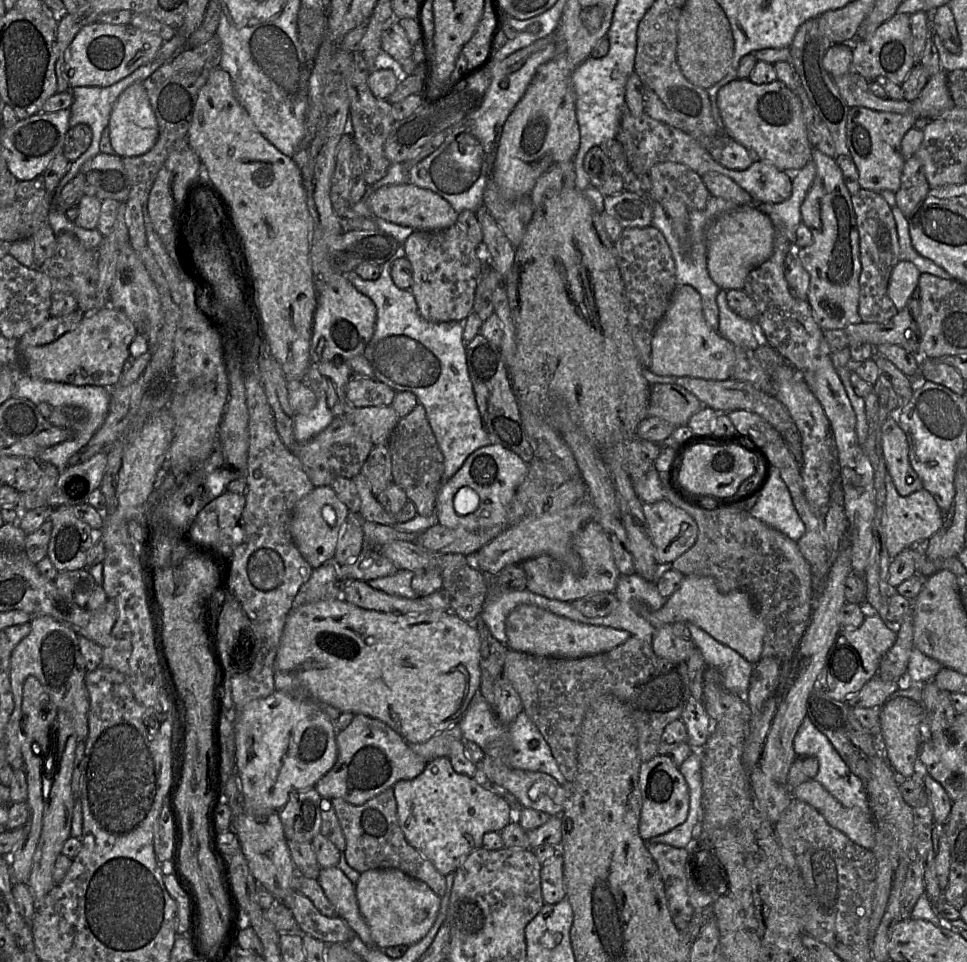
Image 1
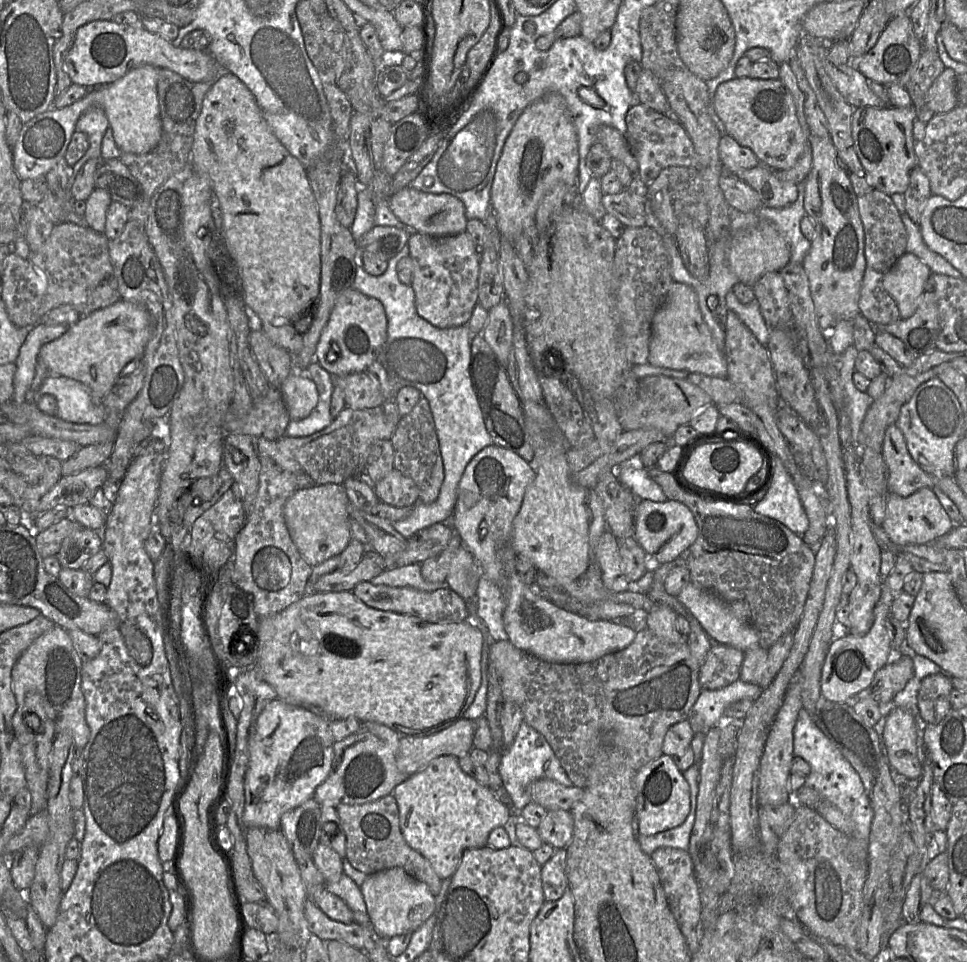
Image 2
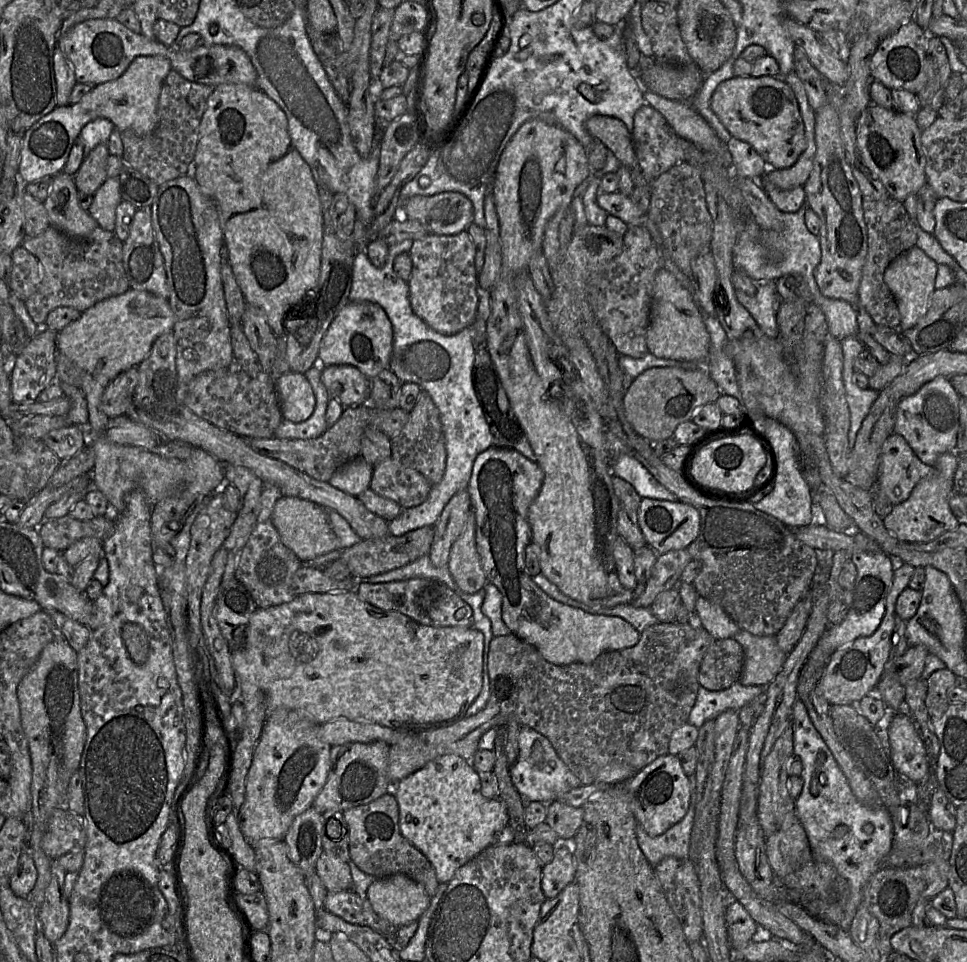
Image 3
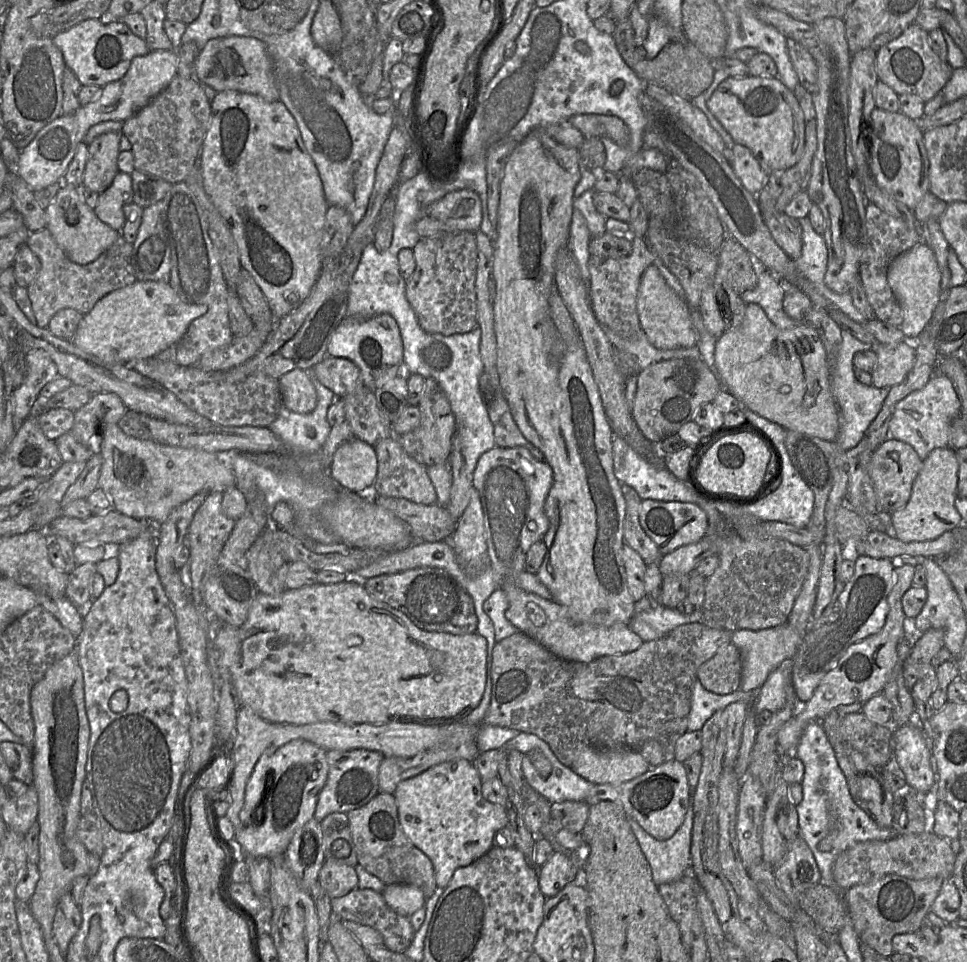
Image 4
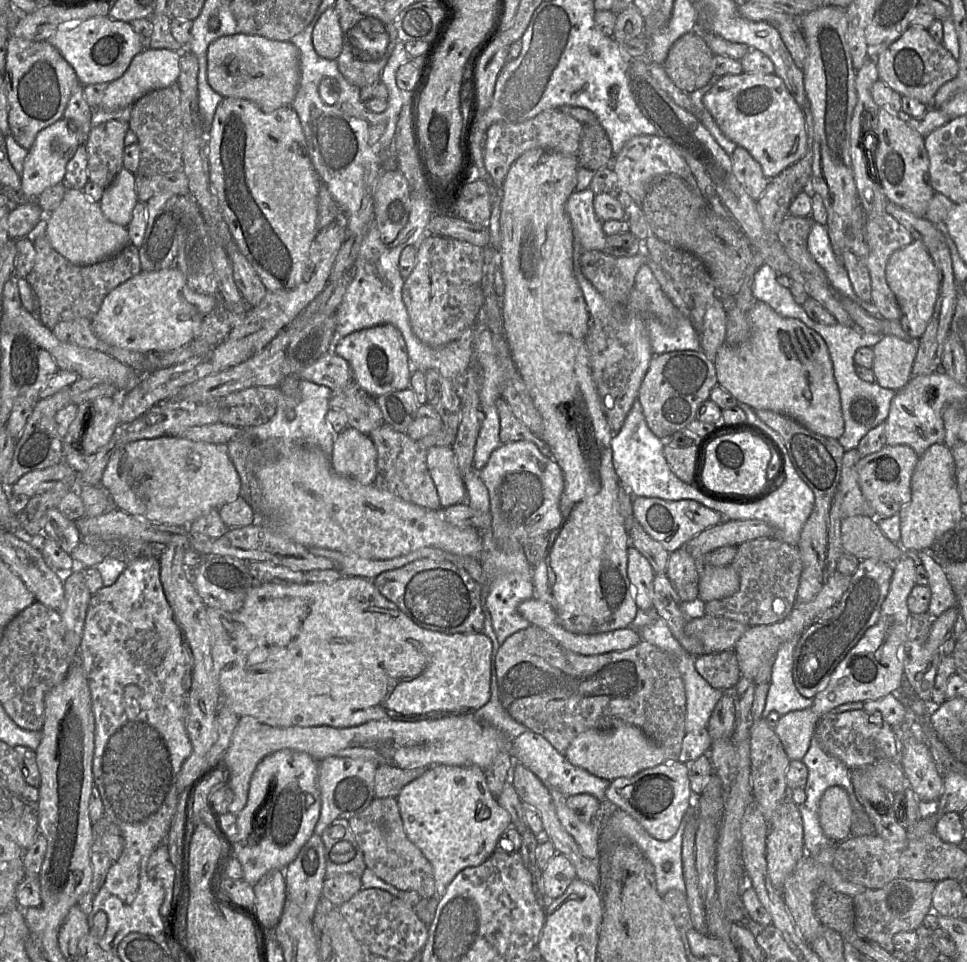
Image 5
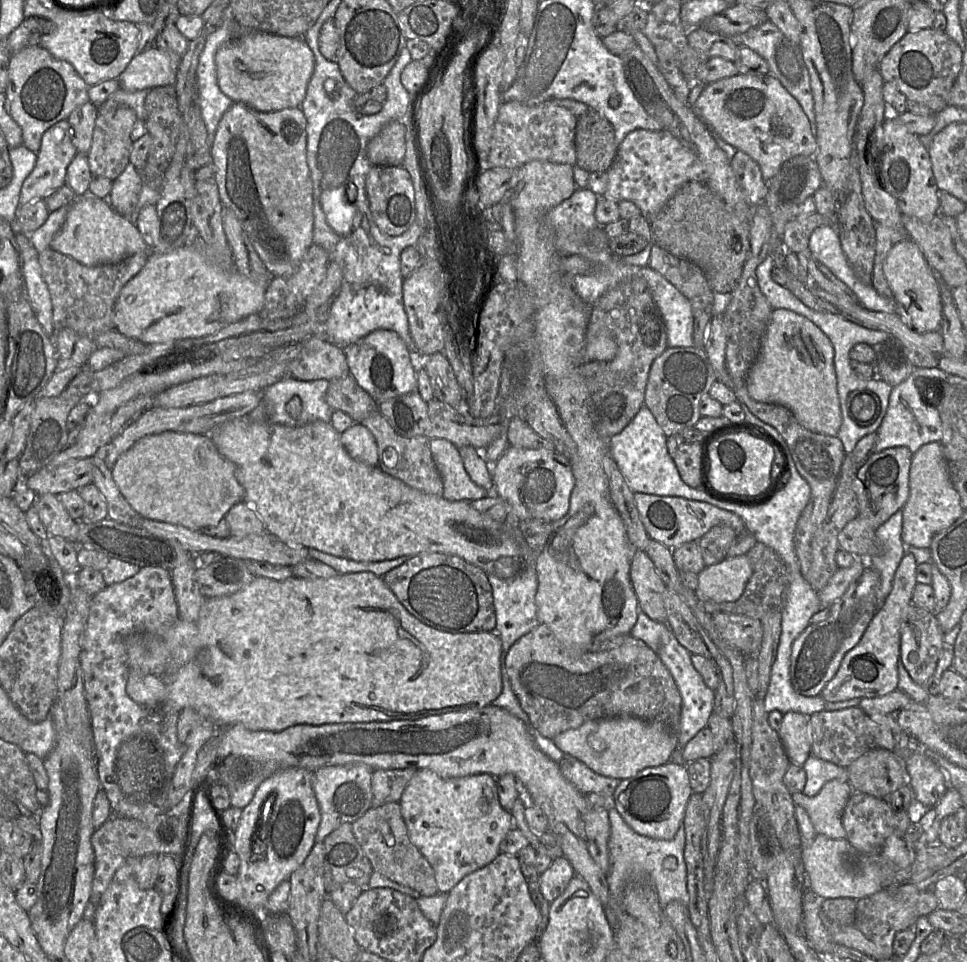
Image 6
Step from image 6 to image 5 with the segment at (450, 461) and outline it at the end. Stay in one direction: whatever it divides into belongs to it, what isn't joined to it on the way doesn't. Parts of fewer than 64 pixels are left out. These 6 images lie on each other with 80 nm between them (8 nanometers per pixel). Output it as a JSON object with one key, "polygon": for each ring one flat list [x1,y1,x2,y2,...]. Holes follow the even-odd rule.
{"polygon":[[449,446,427,450,427,467,437,489,441,507,466,501,464,477,459,471,455,453]]}

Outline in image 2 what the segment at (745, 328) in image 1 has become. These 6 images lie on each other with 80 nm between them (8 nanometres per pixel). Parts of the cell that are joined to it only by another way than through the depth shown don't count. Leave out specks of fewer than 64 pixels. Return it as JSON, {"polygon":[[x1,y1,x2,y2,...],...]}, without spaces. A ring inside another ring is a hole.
{"polygon":[[730,290,725,296,725,301,728,310,735,312,755,338,766,345,769,341,770,330,765,324,757,299,754,298,750,303,742,304]]}

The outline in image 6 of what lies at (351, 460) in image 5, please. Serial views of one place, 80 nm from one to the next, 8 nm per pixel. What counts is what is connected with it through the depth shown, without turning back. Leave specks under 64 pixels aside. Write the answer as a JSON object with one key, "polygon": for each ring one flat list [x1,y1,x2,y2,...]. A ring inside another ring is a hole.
{"polygon":[[354,423,340,433,340,440,353,459,369,466,377,466,378,448,376,440,362,423]]}

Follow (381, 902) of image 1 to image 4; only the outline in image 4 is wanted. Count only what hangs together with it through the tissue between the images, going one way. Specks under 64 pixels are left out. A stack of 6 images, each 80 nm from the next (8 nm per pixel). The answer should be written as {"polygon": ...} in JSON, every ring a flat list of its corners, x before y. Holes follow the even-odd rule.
{"polygon":[[407,884,386,885,381,894,393,911,405,917,424,907,427,900,418,887]]}

